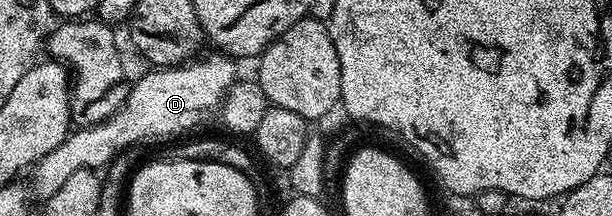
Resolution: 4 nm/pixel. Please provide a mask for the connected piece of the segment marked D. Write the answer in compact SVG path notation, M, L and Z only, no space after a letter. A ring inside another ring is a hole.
M220 52L212 53L180 66L150 69L150 74L143 75L138 82L134 81L129 87L127 100L117 109L119 116L112 120L115 124L121 122L121 144L117 146L128 151L144 138L169 138L172 134L185 134L203 125L213 113L216 115L239 76L238 63L234 59Z

